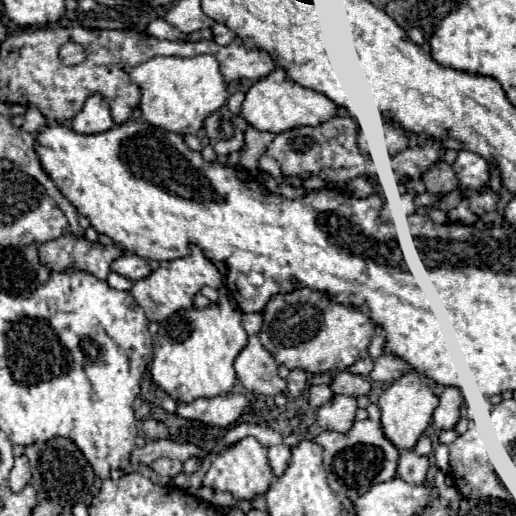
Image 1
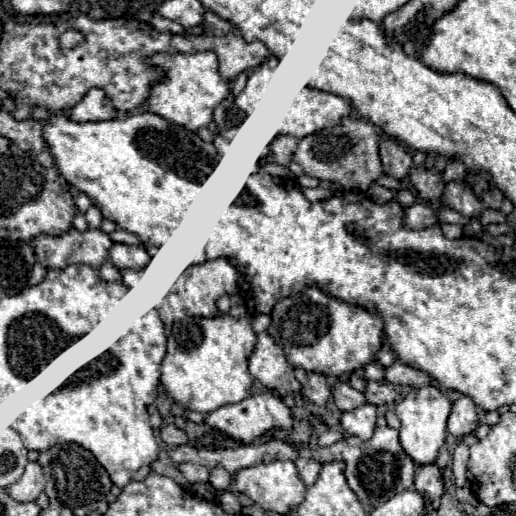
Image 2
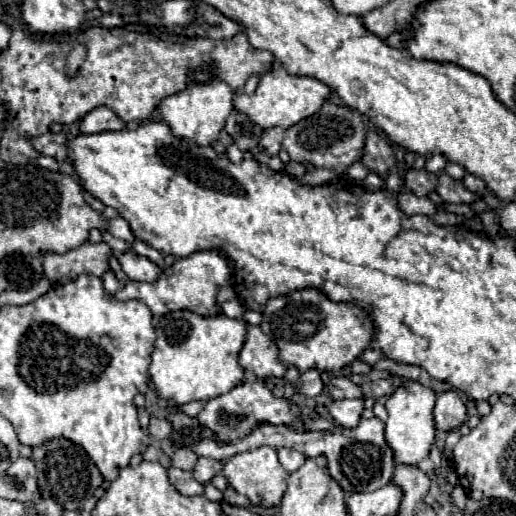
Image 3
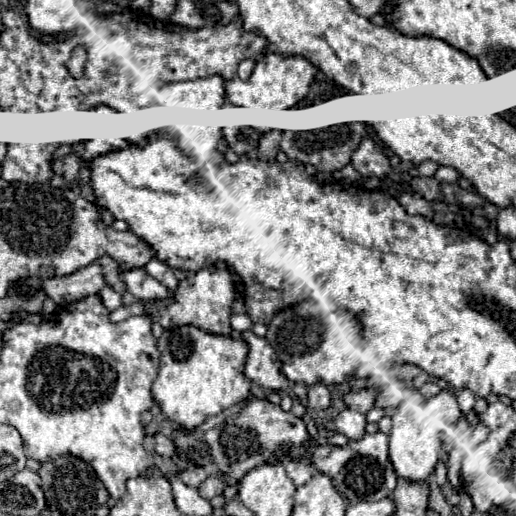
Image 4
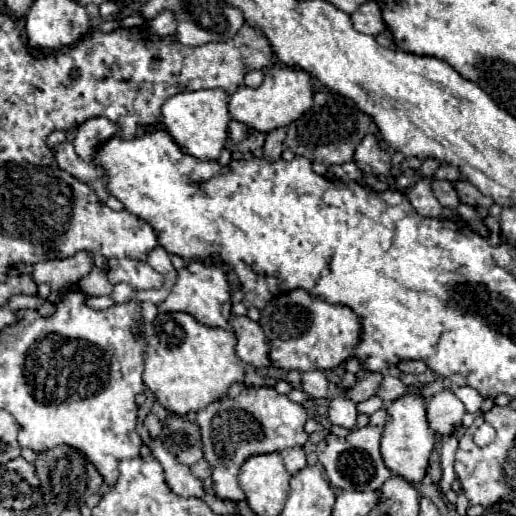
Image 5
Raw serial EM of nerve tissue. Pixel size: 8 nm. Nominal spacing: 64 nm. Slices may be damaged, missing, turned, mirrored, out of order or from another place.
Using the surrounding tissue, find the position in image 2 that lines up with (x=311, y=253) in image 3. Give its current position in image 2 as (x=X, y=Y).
(x=316, y=257)

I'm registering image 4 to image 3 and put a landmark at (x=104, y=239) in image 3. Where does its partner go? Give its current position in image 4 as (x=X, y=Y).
(x=111, y=256)

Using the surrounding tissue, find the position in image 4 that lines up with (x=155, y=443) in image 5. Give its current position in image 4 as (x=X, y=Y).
(x=162, y=462)

